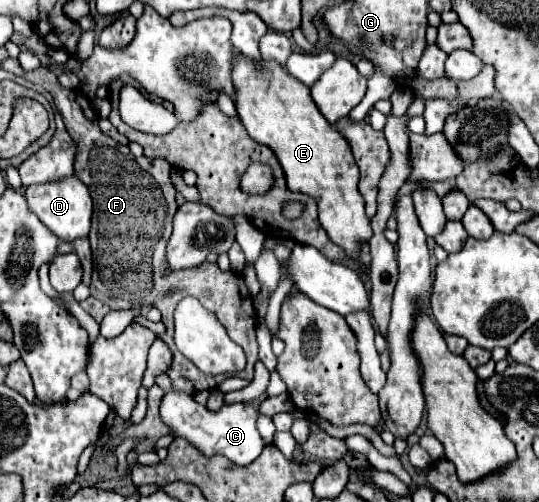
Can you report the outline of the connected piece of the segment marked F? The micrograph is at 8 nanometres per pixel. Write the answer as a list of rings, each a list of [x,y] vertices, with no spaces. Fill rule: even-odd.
[[[40,65],[38,69],[28,71],[26,79],[42,85],[54,97],[64,125],[76,143],[74,175],[78,175],[78,179],[88,185],[94,199],[92,229],[88,235],[94,255],[90,295],[106,303],[110,309],[156,307],[162,313],[166,331],[160,333],[160,339],[172,351],[172,363],[166,373],[172,381],[172,387],[176,391],[186,391],[188,395],[196,395],[204,389],[214,389],[224,381],[224,375],[212,377],[200,373],[194,363],[190,363],[190,359],[180,355],[174,347],[172,313],[184,297],[196,297],[226,327],[226,333],[234,337],[234,343],[244,349],[248,363],[246,369],[238,373],[238,377],[250,381],[254,375],[254,363],[258,361],[258,343],[256,311],[244,277],[234,271],[222,271],[208,261],[182,271],[170,271],[170,265],[166,263],[166,243],[172,231],[174,211],[178,209],[176,189],[170,183],[170,165],[166,159],[134,157],[128,147],[106,137],[98,127],[98,115],[92,109],[90,99],[78,89],[62,87],[48,67]]]

